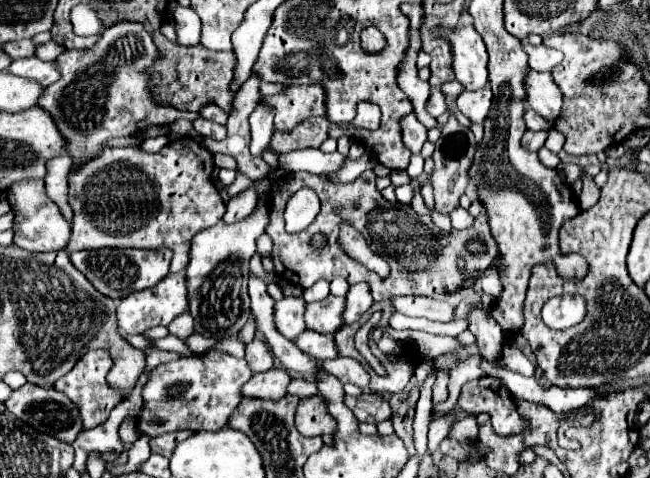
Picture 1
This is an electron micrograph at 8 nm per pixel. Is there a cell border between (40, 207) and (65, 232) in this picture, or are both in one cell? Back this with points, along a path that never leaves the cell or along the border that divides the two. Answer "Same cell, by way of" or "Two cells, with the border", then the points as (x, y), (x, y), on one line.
Same cell, by way of (46, 225)

